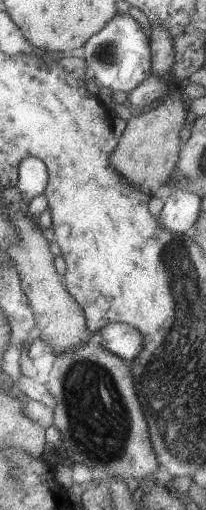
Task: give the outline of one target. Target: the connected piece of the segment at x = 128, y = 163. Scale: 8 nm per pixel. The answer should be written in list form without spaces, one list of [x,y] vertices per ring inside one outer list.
[[[170,92],[166,101],[162,101],[156,109],[128,116],[126,128],[118,140],[118,147],[108,157],[114,171],[146,195],[154,196],[169,181],[170,173],[176,167],[178,153],[183,144],[180,141],[180,132],[186,125],[186,107],[183,106],[186,102],[184,96]]]

